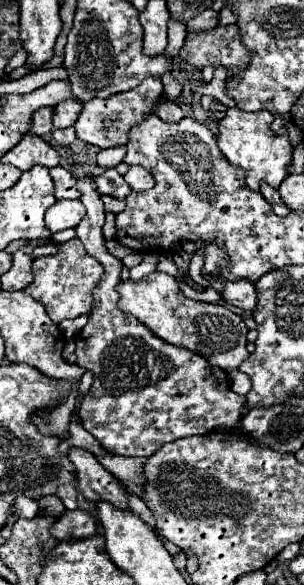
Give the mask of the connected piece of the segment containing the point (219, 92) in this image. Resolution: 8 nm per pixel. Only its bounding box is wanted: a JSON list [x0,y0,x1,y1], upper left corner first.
[192,66,236,108]

